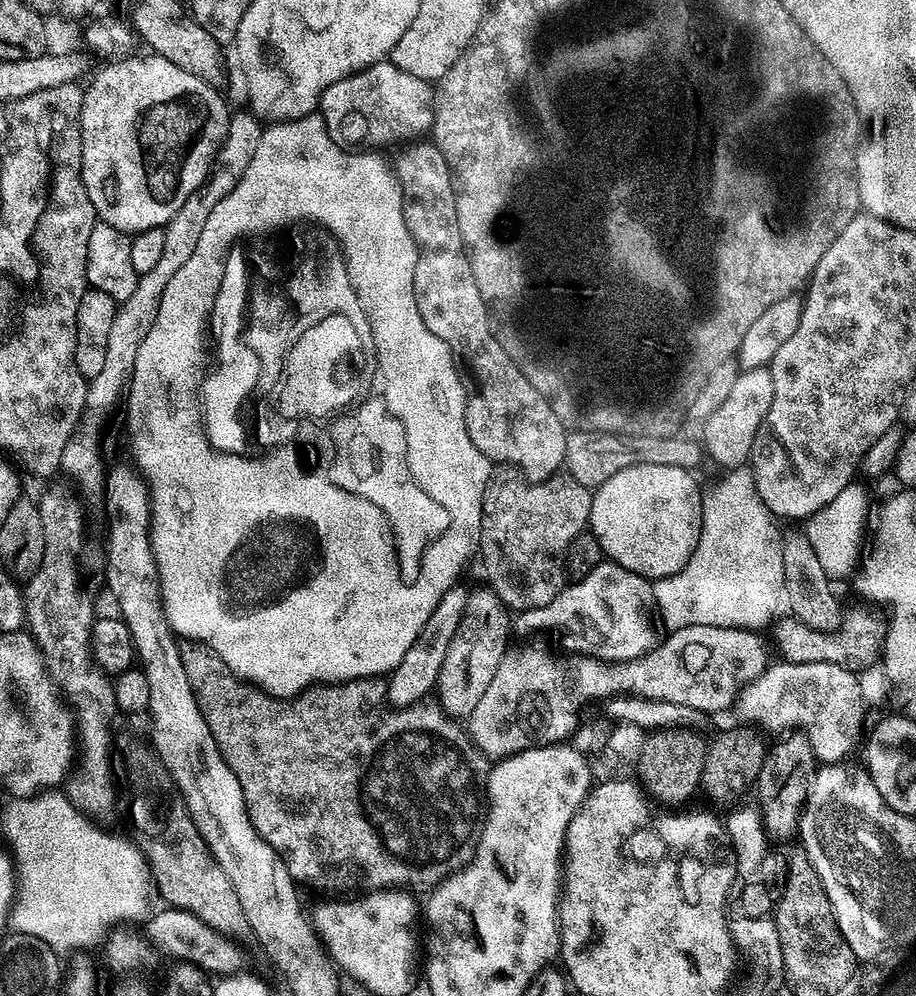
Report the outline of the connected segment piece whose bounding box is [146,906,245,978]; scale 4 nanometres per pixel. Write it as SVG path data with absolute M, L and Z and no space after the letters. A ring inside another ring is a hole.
M164 906L161 909L161 912L154 913L153 911L147 917L149 920L146 936L152 947L163 955L165 952L168 956L177 956L178 959L188 963L185 965L195 966L201 973L211 974L216 978L237 975L245 967L243 966L244 952L232 941L235 939L229 933L220 932L214 926L204 922L202 918L181 908ZM192 964L197 964L197 966Z

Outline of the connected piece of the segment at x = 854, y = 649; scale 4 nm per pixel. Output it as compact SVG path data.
M858 612L845 615L836 632L814 632L793 618L784 618L775 625L776 640L780 643L780 652L789 664L802 662L830 662L841 664L843 668L859 674L875 665L882 656L882 624L876 620L867 620Z

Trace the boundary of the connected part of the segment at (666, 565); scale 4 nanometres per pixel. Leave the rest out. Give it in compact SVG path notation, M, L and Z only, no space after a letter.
M639 463L626 466L626 470L618 470L614 478L602 482L602 486L592 492L590 531L598 538L605 557L649 582L664 580L682 571L698 546L704 517L702 488L696 485L694 477L692 472L678 466Z

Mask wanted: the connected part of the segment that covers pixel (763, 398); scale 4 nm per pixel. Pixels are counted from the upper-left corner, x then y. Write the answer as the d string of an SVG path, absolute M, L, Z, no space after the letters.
M771 367L751 368L739 373L736 381L730 389L730 394L726 400L703 421L704 436L702 435L702 447L716 464L721 464L724 470L735 470L749 463L752 455L752 447L756 441L758 430L762 426L762 422L766 418L766 414L770 410L770 402L774 402L774 378L772 377Z

